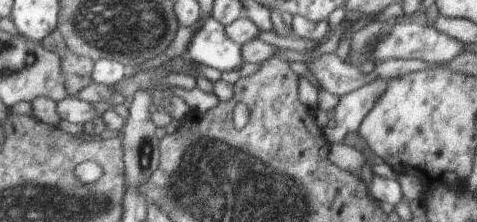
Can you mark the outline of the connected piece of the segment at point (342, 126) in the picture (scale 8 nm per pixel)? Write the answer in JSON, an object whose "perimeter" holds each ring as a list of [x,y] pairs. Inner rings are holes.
{"perimeter":[[[373,80],[358,90],[339,98],[339,104],[332,112],[335,118],[335,128],[327,128],[324,133],[330,142],[342,142],[349,132],[358,132],[375,102],[387,90],[388,80]]]}

